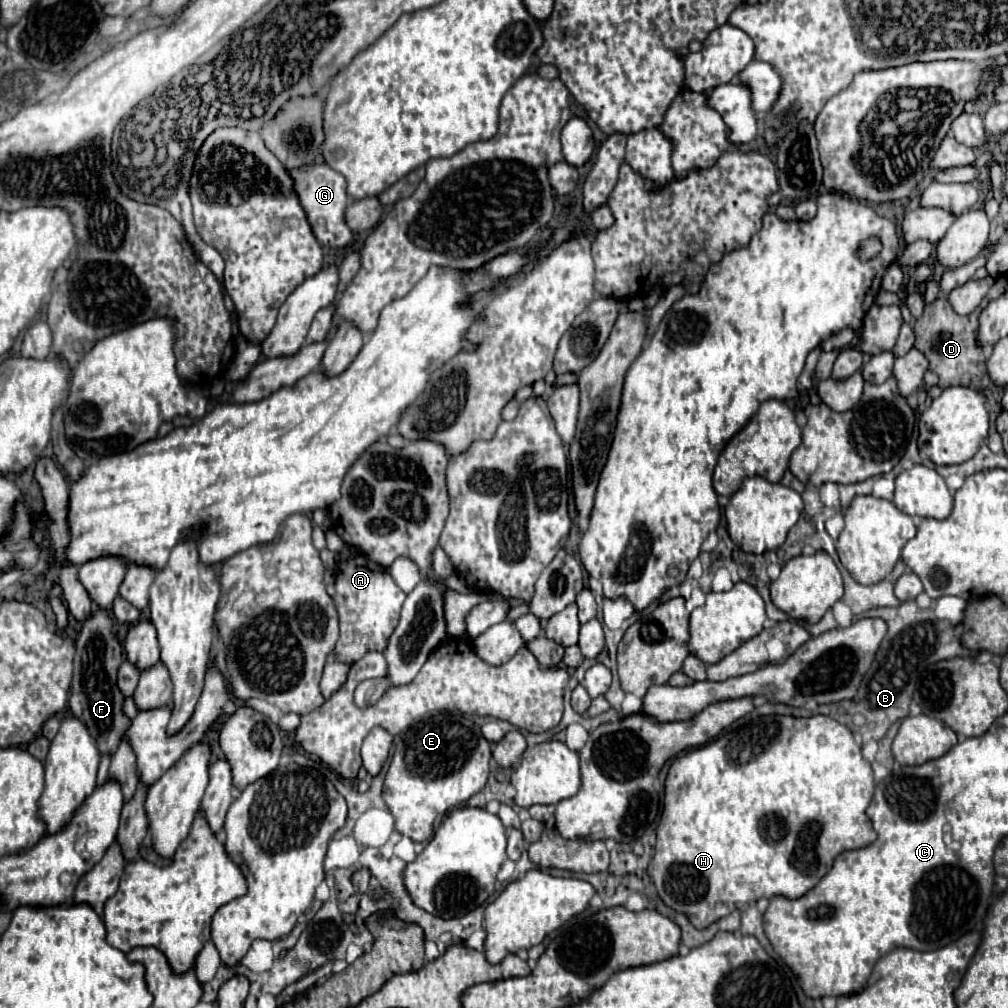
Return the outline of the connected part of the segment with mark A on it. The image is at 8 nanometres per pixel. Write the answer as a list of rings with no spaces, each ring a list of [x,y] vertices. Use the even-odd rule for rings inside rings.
[[[355,555],[349,561],[339,563],[335,579],[335,605],[339,611],[339,641],[335,647],[335,659],[341,663],[355,663],[369,651],[385,651],[395,625],[399,623],[399,611],[405,601],[405,593],[395,585],[389,569],[375,565],[369,557]]]

